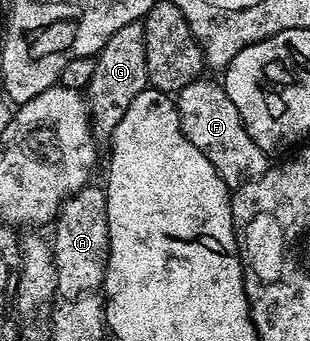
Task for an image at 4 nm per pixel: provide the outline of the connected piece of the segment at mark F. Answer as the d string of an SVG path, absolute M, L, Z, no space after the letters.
M207 79L194 80L177 94L183 135L205 154L205 158L209 158L209 162L213 162L228 189L234 190L267 171L269 156L257 146L257 142L253 142L253 138L249 138L241 114L237 114L237 106L233 106L229 94L225 94L222 83L215 81L214 84Z

